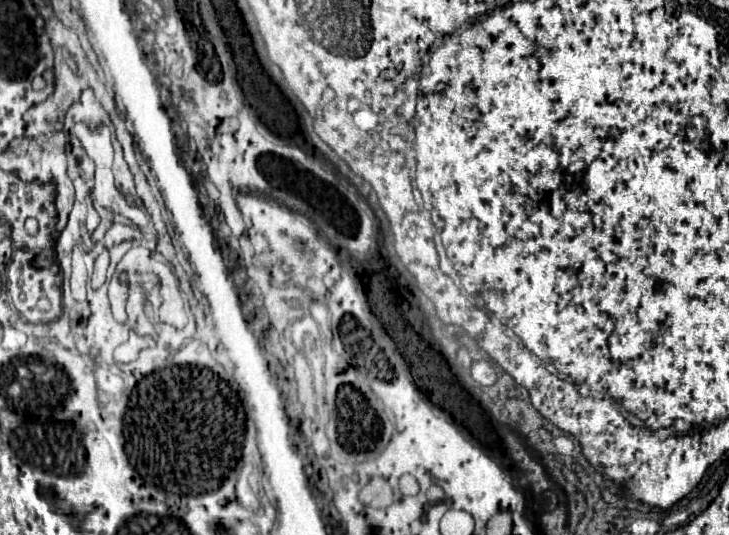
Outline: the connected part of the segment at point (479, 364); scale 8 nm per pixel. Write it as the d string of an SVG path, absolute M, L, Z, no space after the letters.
M477 360L477 362L473 362L471 378L481 386L491 386L491 384L495 384L497 374L495 374L493 366L487 360Z

